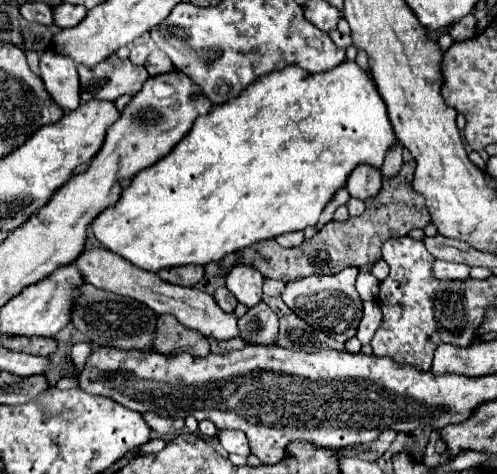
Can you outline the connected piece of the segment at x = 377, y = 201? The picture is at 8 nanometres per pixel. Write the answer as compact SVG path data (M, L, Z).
M414 160L404 162L398 176L384 180L380 192L364 200L366 210L360 216L356 218L350 216L346 222L332 220L324 224L310 240L304 240L300 246L294 248L282 248L276 240L260 240L258 244L250 244L250 248L242 252L238 262L252 264L264 274L264 278L282 280L284 284L292 280L302 280L312 274L336 274L346 266L362 268L368 264L376 264L380 260L380 246L384 244L384 240L406 236L410 230L424 228L430 224L426 200L412 188L414 168L416 168Z

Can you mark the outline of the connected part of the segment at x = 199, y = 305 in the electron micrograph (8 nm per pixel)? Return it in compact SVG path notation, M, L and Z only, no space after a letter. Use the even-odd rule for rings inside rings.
M86 248L74 262L86 282L92 282L96 288L110 290L114 294L122 294L128 298L134 298L148 308L152 308L156 314L172 314L178 318L178 322L186 328L198 330L204 336L212 336L216 340L228 340L238 336L238 324L234 314L226 314L210 294L200 292L196 288L186 288L186 286L174 286L170 282L164 282L158 274L154 272L142 272L142 268L134 268L128 260L122 260L122 256L106 250L106 248Z

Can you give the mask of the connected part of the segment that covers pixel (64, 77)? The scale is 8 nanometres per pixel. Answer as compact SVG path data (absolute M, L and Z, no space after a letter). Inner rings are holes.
M46 50L40 58L40 76L46 90L62 110L70 112L80 106L80 82L72 60Z

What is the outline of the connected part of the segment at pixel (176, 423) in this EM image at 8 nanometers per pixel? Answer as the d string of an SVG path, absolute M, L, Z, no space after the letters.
M144 412L142 418L144 418L146 424L148 424L154 432L158 432L160 436L164 436L164 434L176 434L176 432L180 430L180 426L182 426L182 420L162 418L162 416L158 416L156 412Z

